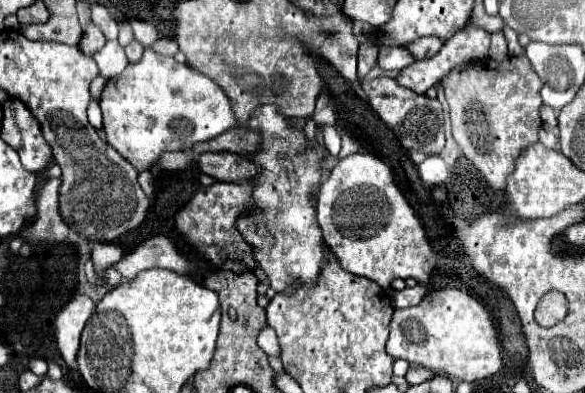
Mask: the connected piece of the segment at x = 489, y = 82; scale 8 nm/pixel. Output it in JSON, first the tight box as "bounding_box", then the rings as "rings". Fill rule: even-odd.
{"bounding_box":[442,55,542,189],"rings":[[[524,55],[508,57],[498,65],[468,61],[442,79],[450,103],[452,135],[492,189],[504,189],[504,181],[508,173],[512,173],[516,157],[528,145],[538,141],[538,129],[542,125],[538,115],[542,105],[540,85],[540,77],[532,65],[528,65],[528,57]]]}

